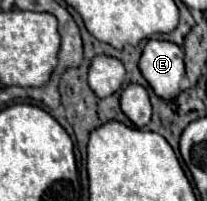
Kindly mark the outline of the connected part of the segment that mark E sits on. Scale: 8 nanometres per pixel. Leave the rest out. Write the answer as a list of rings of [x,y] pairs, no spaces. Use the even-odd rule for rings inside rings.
[[[149,39],[139,69],[155,95],[163,101],[173,101],[181,93],[181,79],[185,75],[183,51],[179,45],[159,39]]]

